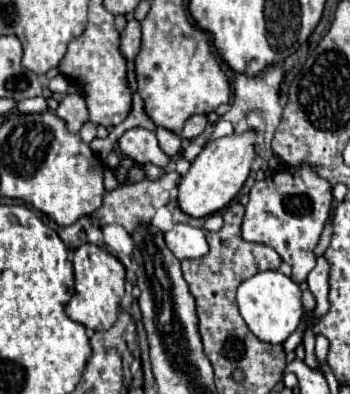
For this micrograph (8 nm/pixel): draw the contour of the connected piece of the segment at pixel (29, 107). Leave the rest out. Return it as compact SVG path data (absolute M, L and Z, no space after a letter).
M33 97L33 99L23 99L17 103L17 109L21 113L41 113L47 109L47 103L43 97Z

